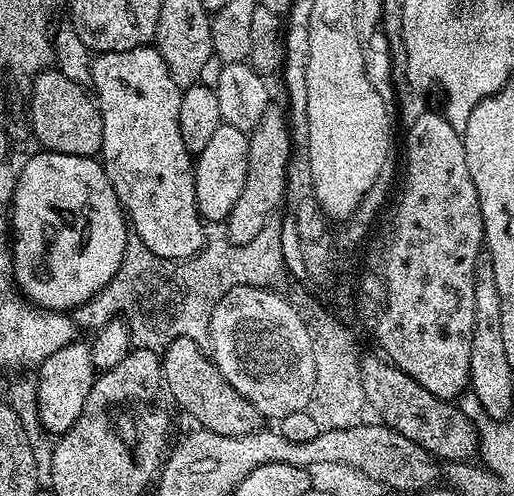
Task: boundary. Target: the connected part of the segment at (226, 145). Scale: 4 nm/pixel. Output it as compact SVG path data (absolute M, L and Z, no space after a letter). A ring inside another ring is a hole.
M221 123L219 130L207 141L201 152L196 153L193 166L195 178L195 202L202 221L228 221L235 201L243 194L243 182L247 182L247 150L249 137L243 130Z

